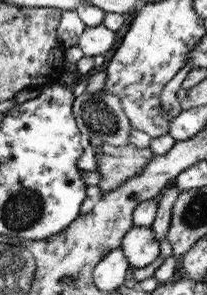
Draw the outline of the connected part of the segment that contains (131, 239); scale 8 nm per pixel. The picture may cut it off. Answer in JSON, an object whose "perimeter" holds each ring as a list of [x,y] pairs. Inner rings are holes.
{"perimeter":[[[133,227],[125,233],[120,248],[130,265],[137,269],[147,267],[159,257],[159,241],[149,227]]]}

